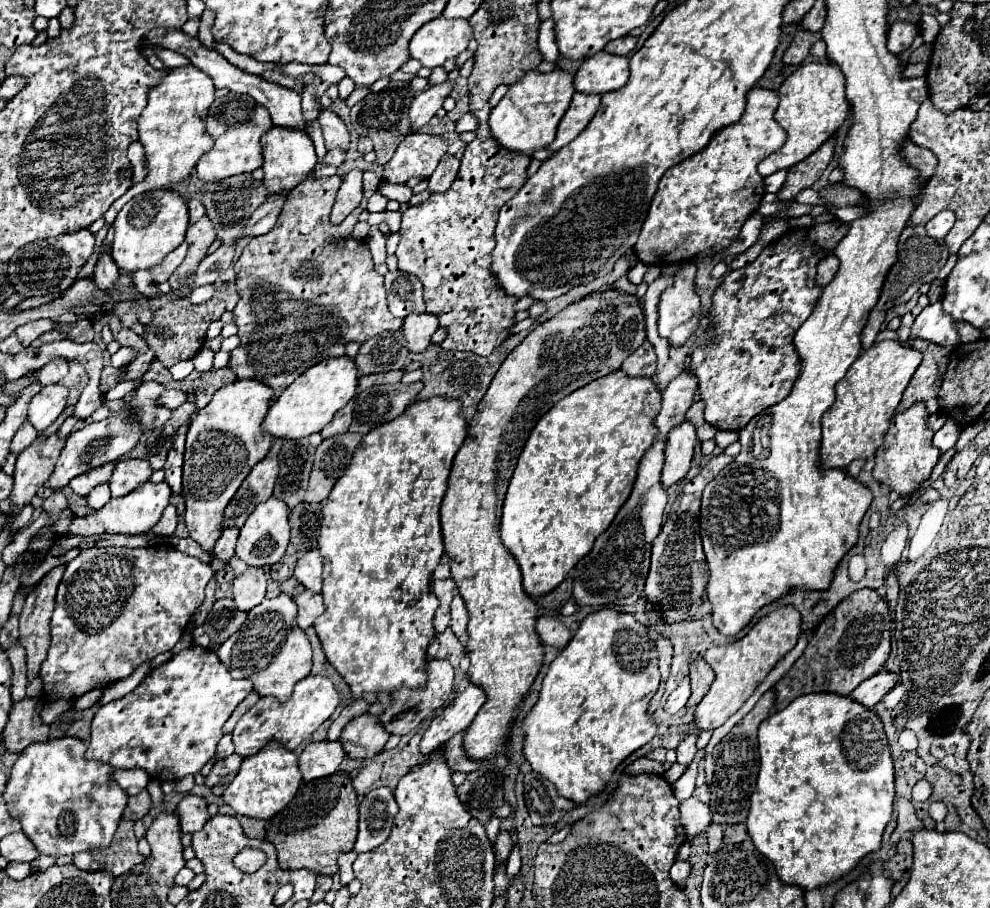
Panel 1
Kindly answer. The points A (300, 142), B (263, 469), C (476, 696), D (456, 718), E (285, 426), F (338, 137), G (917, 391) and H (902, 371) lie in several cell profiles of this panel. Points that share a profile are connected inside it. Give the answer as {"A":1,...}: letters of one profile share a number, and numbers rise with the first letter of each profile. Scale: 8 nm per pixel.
{"A":1,"B":2,"C":3,"D":3,"E":4,"F":5,"G":6,"H":7}

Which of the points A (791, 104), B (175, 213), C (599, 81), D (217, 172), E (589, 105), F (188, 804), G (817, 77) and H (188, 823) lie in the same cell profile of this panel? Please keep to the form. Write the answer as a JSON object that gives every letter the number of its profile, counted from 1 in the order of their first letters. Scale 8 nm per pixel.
{"A":1,"B":2,"C":3,"D":4,"E":5,"F":6,"G":1,"H":6}

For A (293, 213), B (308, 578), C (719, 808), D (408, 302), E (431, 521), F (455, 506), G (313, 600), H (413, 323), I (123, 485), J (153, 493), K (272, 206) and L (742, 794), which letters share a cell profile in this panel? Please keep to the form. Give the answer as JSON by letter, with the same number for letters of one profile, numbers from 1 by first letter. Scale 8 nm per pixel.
{"A":1,"B":2,"C":3,"D":4,"E":5,"F":6,"G":7,"H":8,"I":9,"J":10,"K":11,"L":3}

